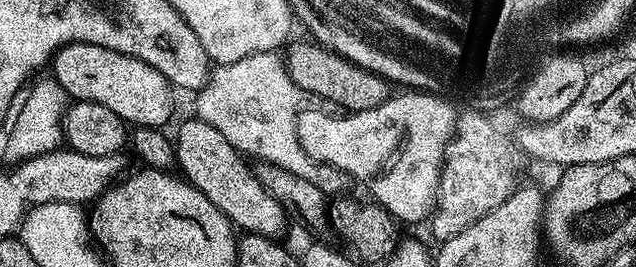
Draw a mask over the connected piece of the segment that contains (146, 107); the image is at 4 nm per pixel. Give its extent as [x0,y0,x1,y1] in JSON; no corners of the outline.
[54,44,173,129]

